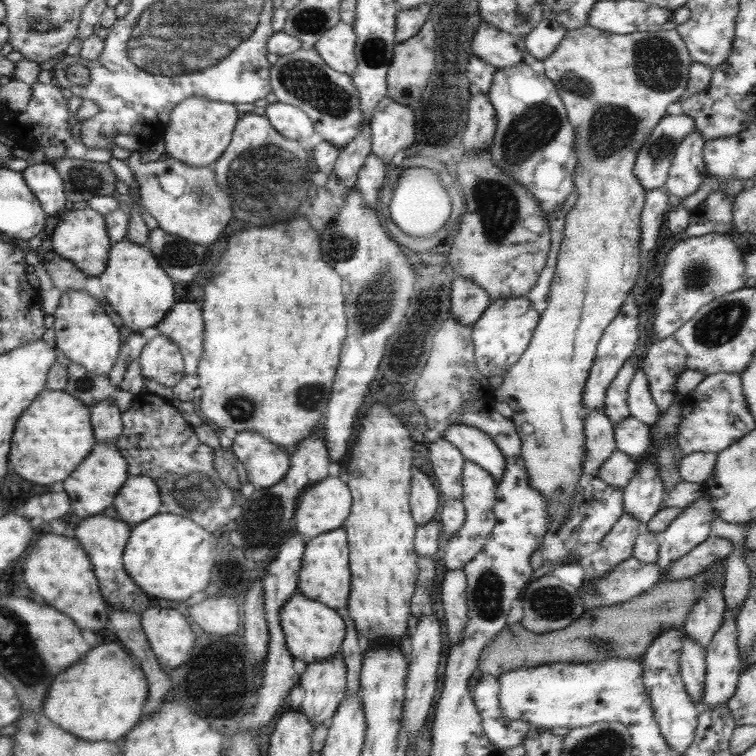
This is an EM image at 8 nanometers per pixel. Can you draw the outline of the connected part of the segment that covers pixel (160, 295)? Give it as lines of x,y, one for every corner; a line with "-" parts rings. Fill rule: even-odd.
128,238
112,243
106,268
98,278
106,301
122,317
123,324
136,334
151,335
154,326
158,326
176,304
175,281
160,268
146,246

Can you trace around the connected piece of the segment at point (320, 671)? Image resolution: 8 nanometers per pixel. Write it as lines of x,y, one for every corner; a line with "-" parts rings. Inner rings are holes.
337,655
328,661
308,664
299,677
299,685
304,688
305,694
301,703
302,712
313,728
317,724
328,723
336,714
342,698
347,694
346,675
346,664

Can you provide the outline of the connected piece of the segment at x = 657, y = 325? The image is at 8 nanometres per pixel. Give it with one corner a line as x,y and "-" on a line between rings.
712,233
691,236
676,244
665,261
662,270
662,292
655,304
653,329
661,339
669,337
689,321
703,305
717,300
720,296
747,287
745,264
742,252
734,245
728,233

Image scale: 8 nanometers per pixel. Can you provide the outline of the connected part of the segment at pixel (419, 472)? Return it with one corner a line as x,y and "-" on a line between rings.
412,465
412,482
409,503
412,518
417,525
434,519
436,510
440,506
441,494
434,486
430,476
416,465

